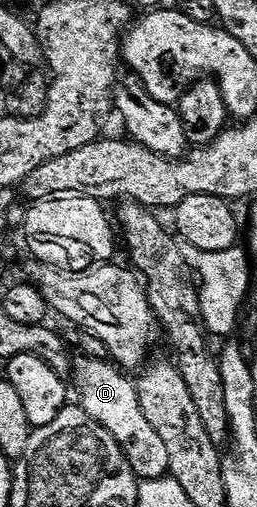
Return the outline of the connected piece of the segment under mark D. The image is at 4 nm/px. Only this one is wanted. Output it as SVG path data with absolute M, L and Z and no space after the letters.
M79 358L71 367L72 378L77 378L77 383L81 386L81 399L79 405L107 433L115 437L117 444L123 449L131 469L137 474L138 480L164 479L169 475L169 462L171 453L167 453L167 444L161 440L159 433L147 421L143 409L139 405L139 393L137 384L131 378L128 379L126 372L122 368L106 360Z

